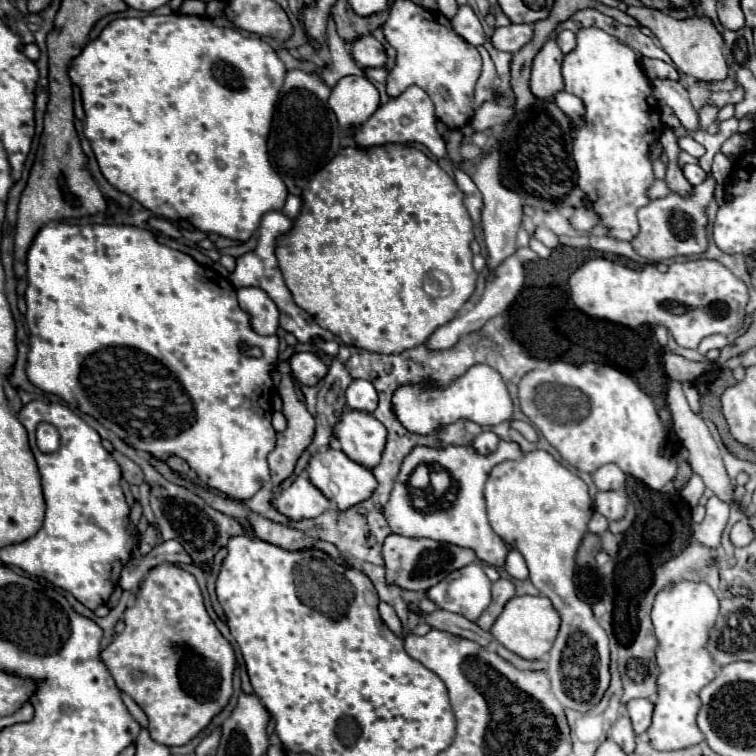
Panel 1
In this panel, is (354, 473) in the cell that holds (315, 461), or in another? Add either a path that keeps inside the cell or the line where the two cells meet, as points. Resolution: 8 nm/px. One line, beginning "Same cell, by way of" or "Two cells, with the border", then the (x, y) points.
Same cell, by way of (323, 457), (344, 472)

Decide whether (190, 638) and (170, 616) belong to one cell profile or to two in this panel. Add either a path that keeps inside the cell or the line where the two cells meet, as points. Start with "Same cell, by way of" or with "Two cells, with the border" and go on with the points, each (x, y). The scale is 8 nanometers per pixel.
Same cell, by way of (177, 630)

